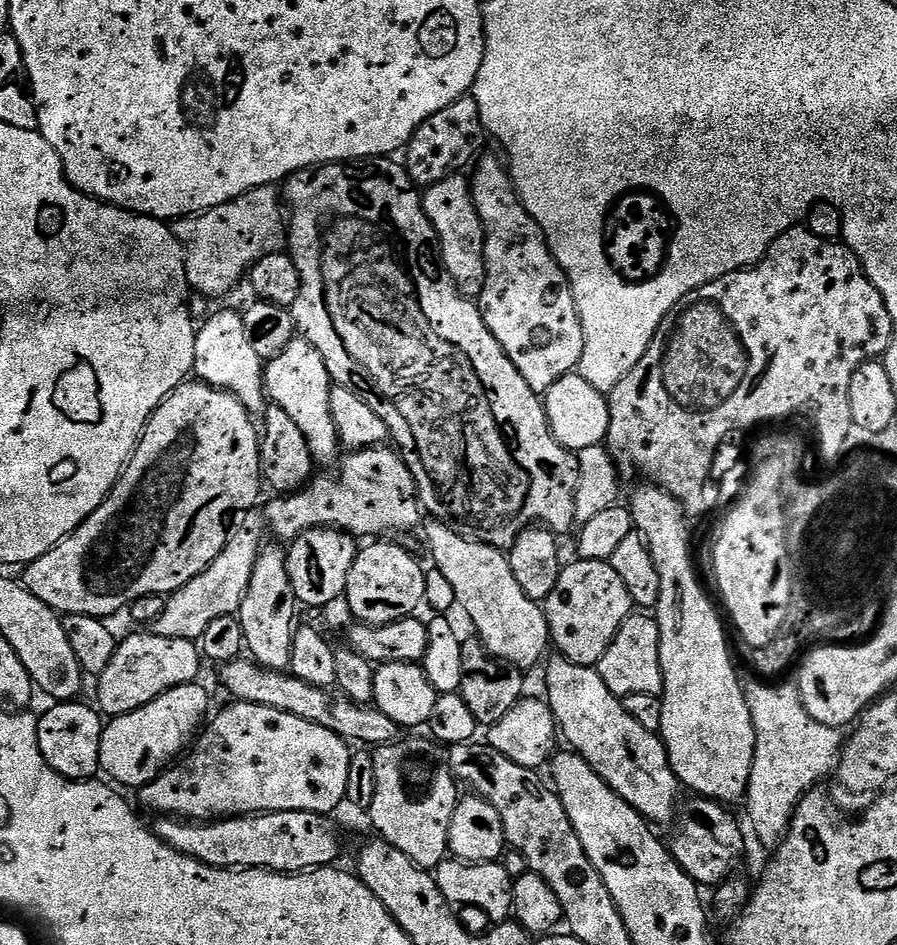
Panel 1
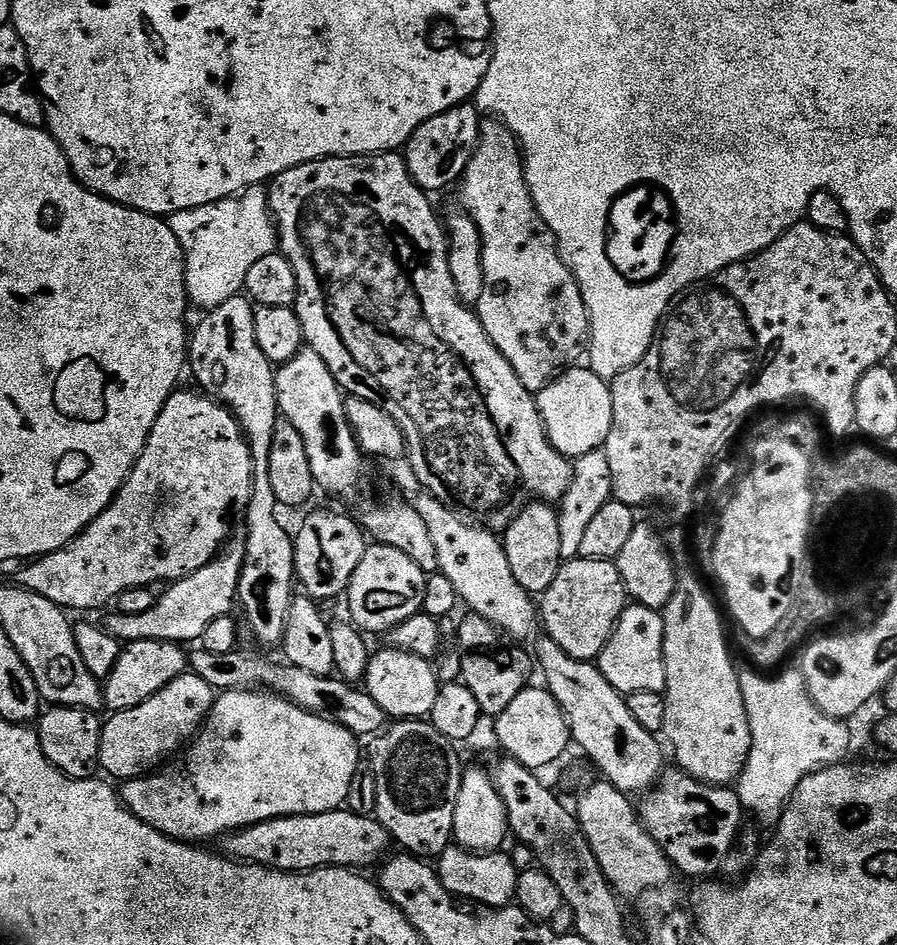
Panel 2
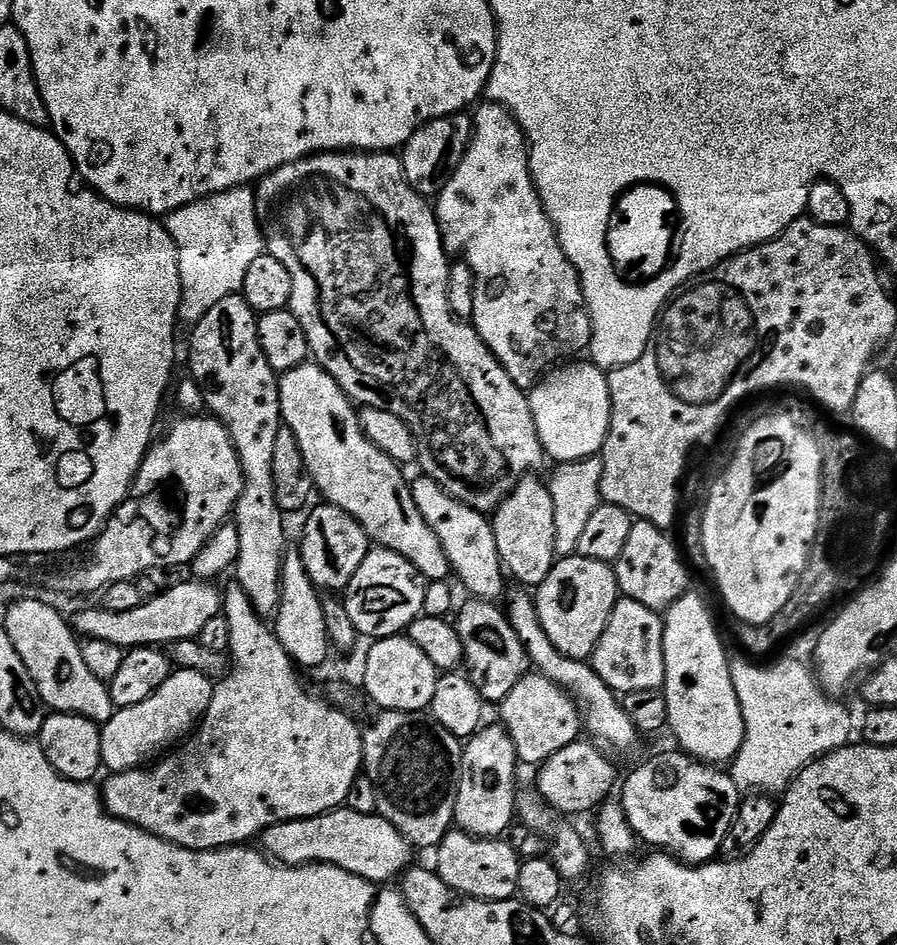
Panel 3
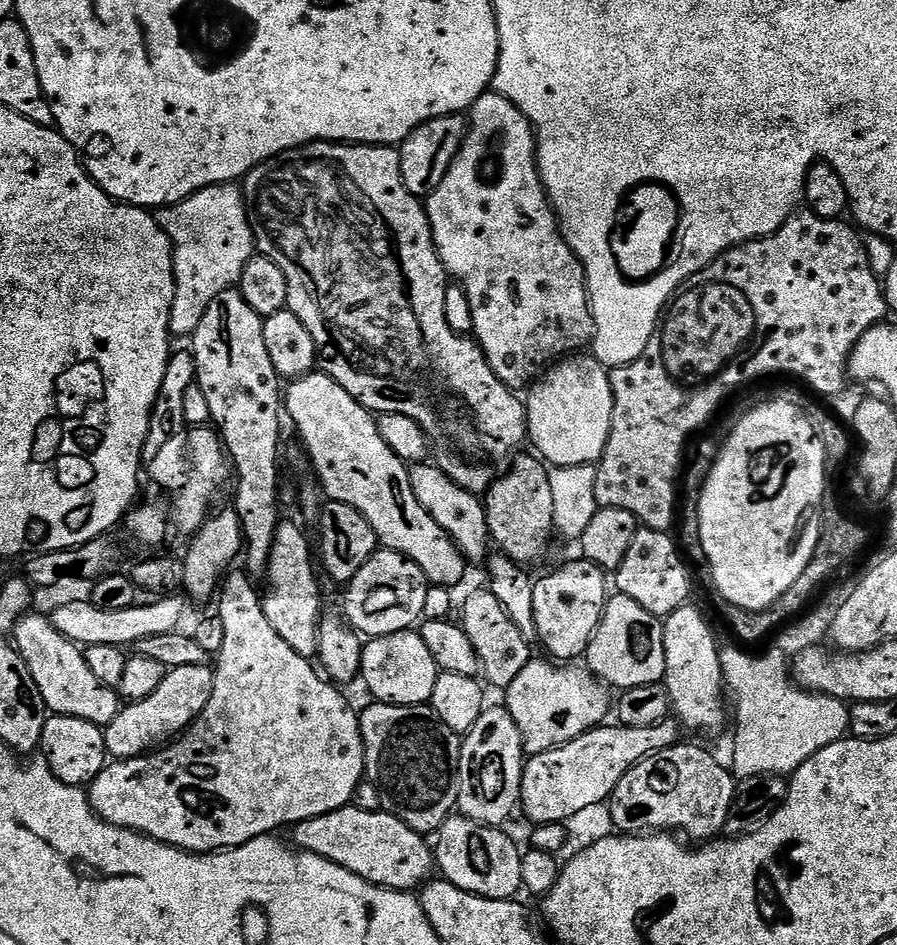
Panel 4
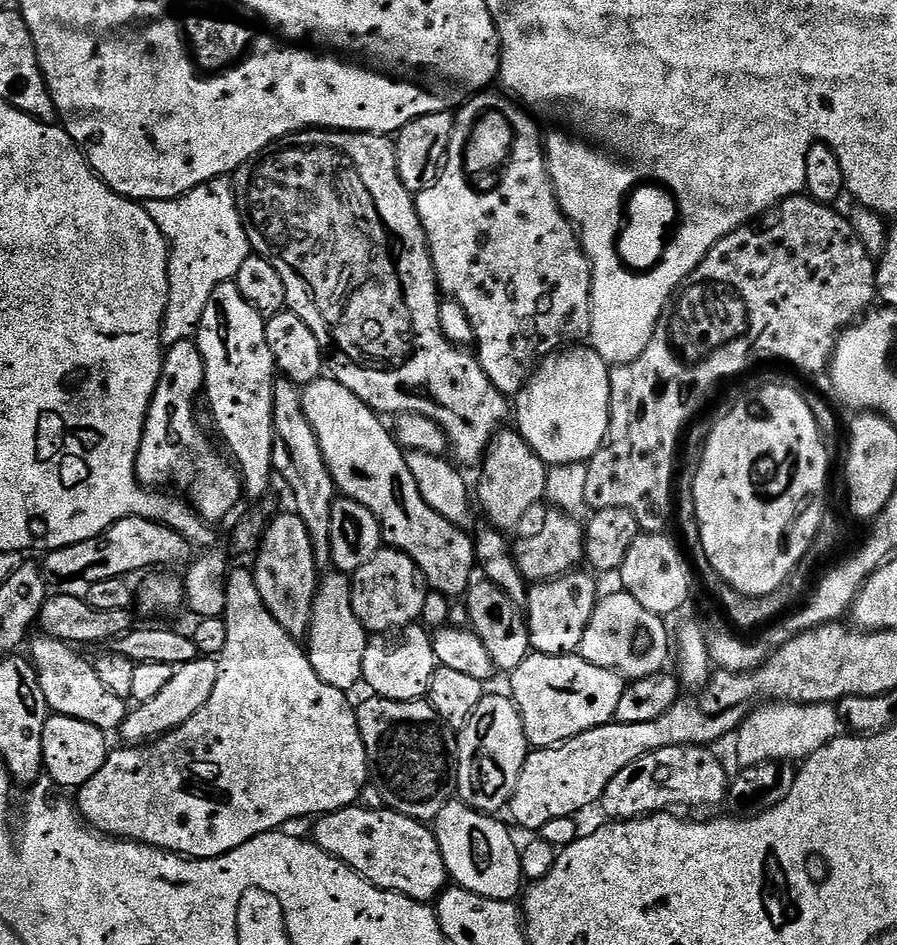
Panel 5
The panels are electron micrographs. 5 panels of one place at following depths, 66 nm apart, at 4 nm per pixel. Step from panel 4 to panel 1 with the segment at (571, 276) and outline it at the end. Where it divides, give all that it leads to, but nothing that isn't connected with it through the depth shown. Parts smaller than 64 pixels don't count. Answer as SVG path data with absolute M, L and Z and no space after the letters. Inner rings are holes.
M481 155L478 160L480 169L470 176L472 197L480 221L484 223L486 286L478 297L478 307L484 315L490 334L498 338L502 350L506 350L510 362L514 362L518 374L526 378L526 386L530 386L530 390L538 394L546 394L550 386L558 382L558 378L573 375L579 369L584 349L582 322L576 309L568 275L560 269L560 263L552 255L544 231L524 209L520 195L516 193L516 187L512 184L512 173L508 171L505 161L499 155L483 156Z

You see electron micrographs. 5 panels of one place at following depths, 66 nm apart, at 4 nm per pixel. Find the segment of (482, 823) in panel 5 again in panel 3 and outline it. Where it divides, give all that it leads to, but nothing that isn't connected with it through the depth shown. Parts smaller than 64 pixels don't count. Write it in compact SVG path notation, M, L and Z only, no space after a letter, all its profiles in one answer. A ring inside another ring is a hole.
M453 830L444 835L444 841L435 849L436 875L455 892L473 896L475 900L511 900L518 892L518 874L521 857L517 849L507 844L504 838L471 836L469 832Z

